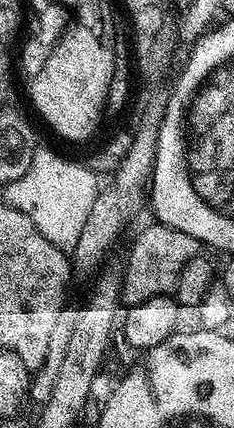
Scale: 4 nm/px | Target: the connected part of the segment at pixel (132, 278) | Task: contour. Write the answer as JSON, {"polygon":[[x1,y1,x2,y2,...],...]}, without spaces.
{"polygon":[[156,222,150,224,150,228,143,229,142,232,134,238,133,250,129,254,129,266,125,266,123,270,125,273,125,281,123,282,121,298,126,305,147,302,147,298,170,295,177,287,179,274,183,274,183,266,187,266,187,262,191,262,191,258,200,256,203,252,202,244,195,238,191,238,191,234,183,234,181,230,168,228,165,224]]}

